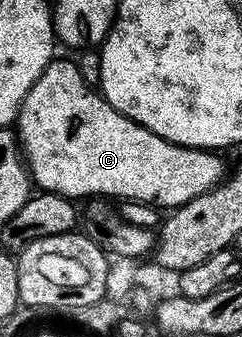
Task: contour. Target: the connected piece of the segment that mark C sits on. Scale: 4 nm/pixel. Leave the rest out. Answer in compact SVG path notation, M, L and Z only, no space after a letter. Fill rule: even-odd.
M56 57L24 97L17 118L17 138L32 184L39 191L66 195L72 201L110 197L174 209L212 191L224 178L223 163L214 150L182 147L157 137L157 133L113 109L92 87L77 64Z

